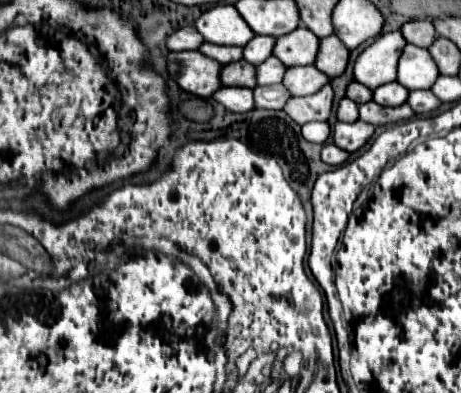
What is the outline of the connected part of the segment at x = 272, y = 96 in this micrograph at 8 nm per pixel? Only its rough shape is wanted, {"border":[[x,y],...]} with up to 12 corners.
{"border":[[283,85],[255,87],[257,109],[283,109],[289,91]]}

